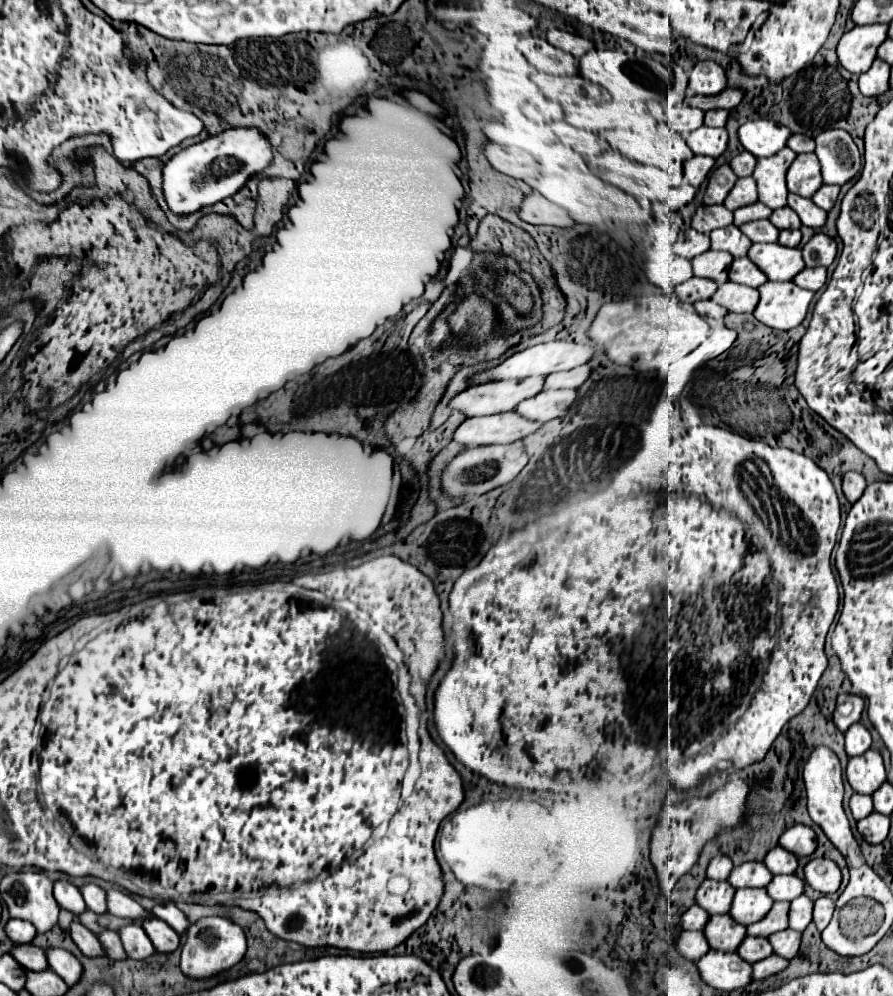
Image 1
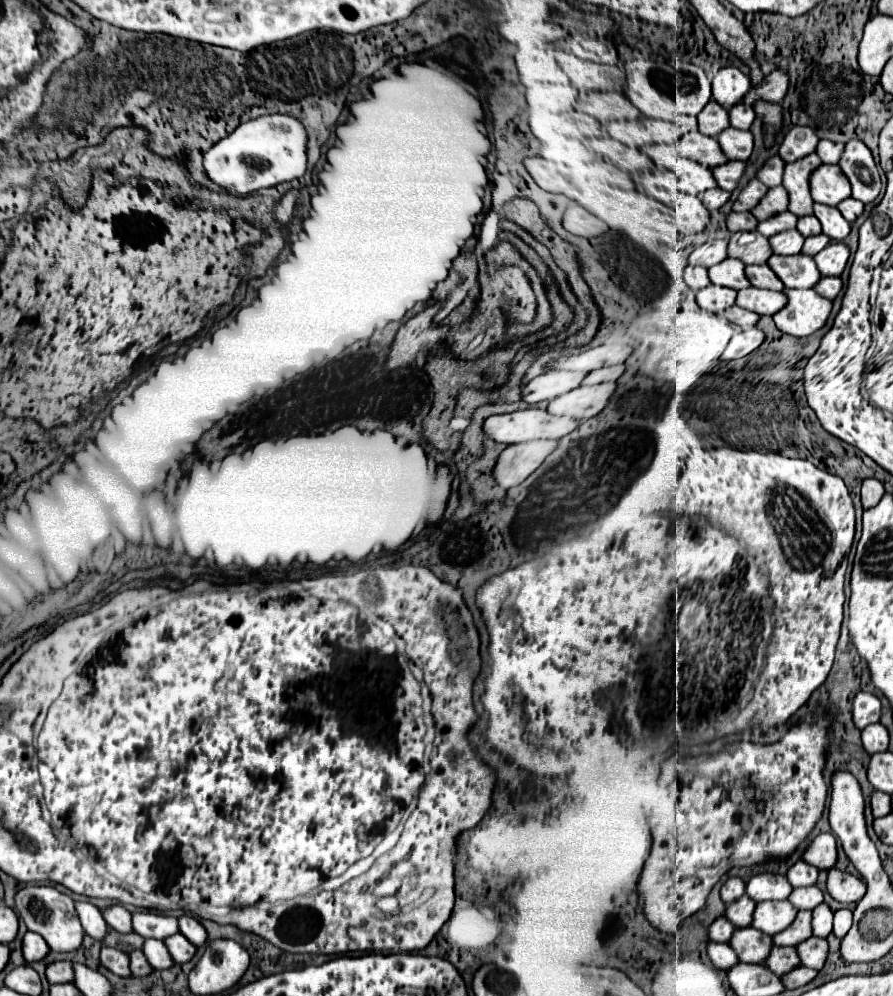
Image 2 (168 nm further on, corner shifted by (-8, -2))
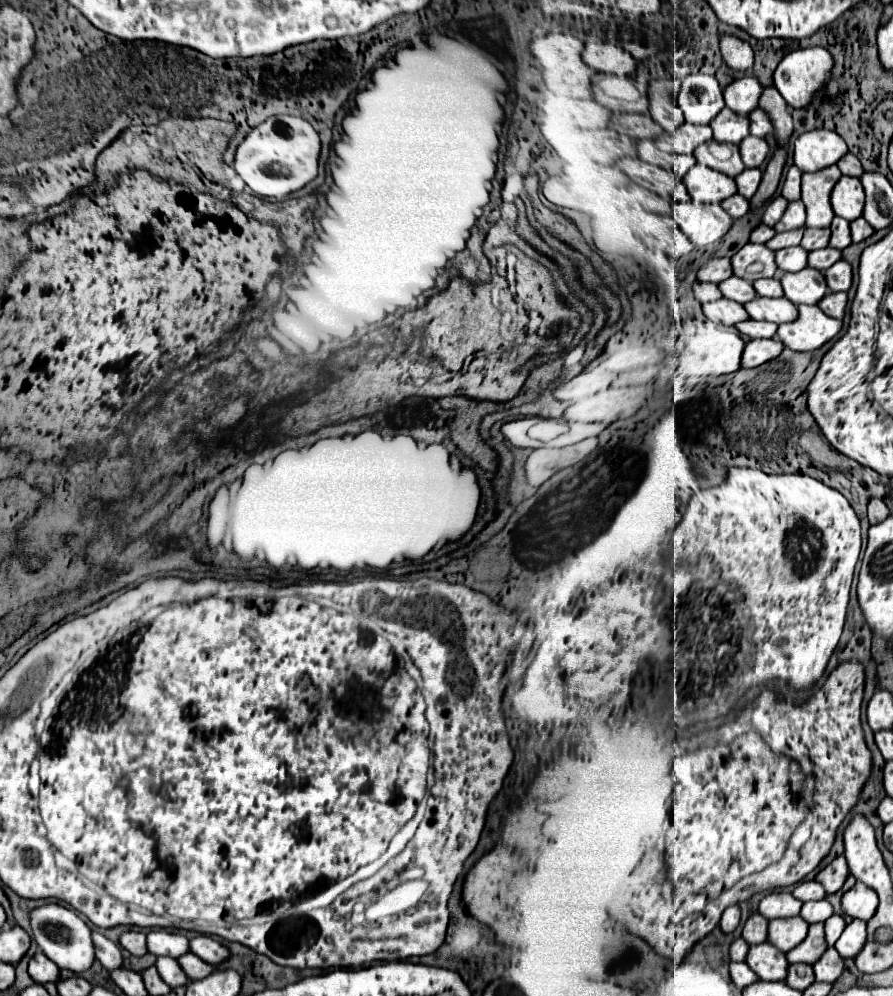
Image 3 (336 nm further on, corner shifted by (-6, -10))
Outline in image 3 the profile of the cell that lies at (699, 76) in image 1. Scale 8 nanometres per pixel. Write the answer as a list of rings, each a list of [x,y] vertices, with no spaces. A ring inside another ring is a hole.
[[[744,76],[734,80],[724,88],[726,108],[736,114],[750,114],[758,106],[758,98],[762,92],[762,84],[754,76]]]

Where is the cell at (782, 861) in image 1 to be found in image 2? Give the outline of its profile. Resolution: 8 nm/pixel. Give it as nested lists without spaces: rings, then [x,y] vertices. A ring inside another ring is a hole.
[[[798,860],[790,870],[788,870],[788,882],[794,886],[794,888],[800,888],[800,886],[814,886],[816,880],[818,880],[818,868],[806,864],[804,860]]]

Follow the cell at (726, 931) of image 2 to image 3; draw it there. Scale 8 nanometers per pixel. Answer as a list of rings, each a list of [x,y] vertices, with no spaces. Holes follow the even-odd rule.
[[[738,938],[738,940],[734,940],[730,944],[728,952],[730,952],[730,960],[732,962],[740,962],[740,960],[744,962],[744,954],[748,952],[748,942],[744,942],[744,938]]]

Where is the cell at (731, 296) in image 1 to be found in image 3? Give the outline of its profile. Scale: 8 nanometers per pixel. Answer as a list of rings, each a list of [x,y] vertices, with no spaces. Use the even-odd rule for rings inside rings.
[[[756,296],[754,300],[744,304],[744,310],[752,320],[768,320],[768,322],[792,322],[796,318],[796,306],[788,298],[762,298]]]

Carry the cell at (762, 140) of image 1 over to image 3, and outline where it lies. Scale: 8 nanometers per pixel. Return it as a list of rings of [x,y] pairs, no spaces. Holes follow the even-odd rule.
[[[812,130],[804,132],[794,142],[794,164],[802,172],[814,172],[822,170],[826,166],[832,166],[838,162],[848,148],[844,146],[844,140],[830,130]]]

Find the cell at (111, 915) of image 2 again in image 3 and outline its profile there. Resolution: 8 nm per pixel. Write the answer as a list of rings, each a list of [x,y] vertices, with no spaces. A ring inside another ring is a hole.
[[[128,930],[128,932],[122,932],[120,934],[120,944],[134,956],[142,956],[146,954],[146,944],[144,944],[144,932],[134,932],[134,930]]]

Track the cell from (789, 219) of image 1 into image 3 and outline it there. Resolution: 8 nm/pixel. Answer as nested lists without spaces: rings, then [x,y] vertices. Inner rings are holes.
[[[806,228],[800,246],[810,252],[810,250],[826,248],[828,240],[830,240],[830,230],[828,228]]]

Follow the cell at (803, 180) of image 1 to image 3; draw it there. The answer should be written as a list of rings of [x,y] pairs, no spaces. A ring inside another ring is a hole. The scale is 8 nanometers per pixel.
[[[842,176],[830,194],[830,206],[836,216],[850,220],[860,218],[860,210],[864,206],[864,190],[858,178]]]

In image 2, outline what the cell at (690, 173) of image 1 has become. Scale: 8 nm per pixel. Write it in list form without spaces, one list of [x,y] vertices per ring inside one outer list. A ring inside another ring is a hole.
[[[730,160],[730,162],[726,162],[724,166],[714,168],[712,172],[714,172],[714,178],[716,178],[718,186],[724,188],[724,190],[730,190],[730,192],[732,192],[732,190],[738,186],[740,178],[744,176],[744,170],[746,170],[746,162]]]

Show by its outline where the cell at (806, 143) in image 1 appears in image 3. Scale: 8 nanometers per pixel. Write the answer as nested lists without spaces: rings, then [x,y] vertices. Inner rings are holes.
[[[848,154],[848,156],[842,156],[838,162],[836,162],[836,166],[840,168],[840,172],[842,174],[846,174],[846,176],[860,176],[862,174],[862,166],[860,166],[860,160],[854,156],[854,154]]]

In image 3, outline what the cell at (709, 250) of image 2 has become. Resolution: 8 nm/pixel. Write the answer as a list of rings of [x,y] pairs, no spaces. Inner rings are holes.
[[[710,258],[708,262],[704,262],[698,272],[696,272],[696,278],[700,282],[722,282],[724,278],[728,278],[732,274],[732,266],[730,266],[730,260],[728,258]]]

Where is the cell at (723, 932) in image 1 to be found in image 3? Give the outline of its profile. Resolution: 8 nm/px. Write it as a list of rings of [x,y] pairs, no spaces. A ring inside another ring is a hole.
[[[752,944],[746,954],[746,964],[758,974],[760,980],[784,980],[788,960],[782,950],[776,950],[772,944]]]

